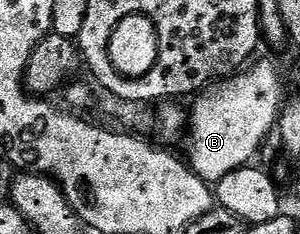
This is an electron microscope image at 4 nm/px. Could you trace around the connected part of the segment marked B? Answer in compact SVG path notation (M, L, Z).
M270 61L253 65L207 85L193 98L194 110L188 113L188 164L207 183L217 183L224 175L249 166L266 136L275 132L284 104L282 77Z

